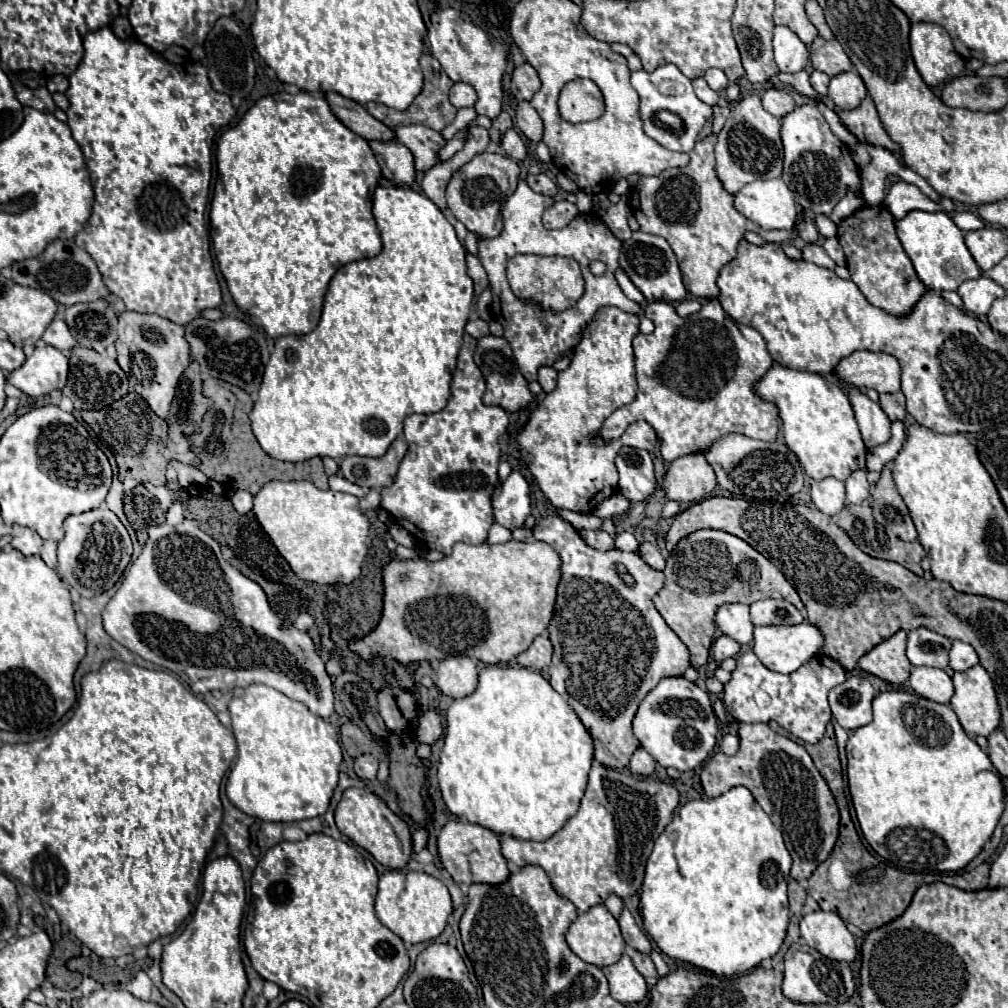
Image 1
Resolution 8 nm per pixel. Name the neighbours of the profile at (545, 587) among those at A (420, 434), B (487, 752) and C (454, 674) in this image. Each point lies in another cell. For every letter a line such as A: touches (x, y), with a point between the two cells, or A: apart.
A: touches (463, 542)
B: touches (496, 664)
C: touches (459, 654)

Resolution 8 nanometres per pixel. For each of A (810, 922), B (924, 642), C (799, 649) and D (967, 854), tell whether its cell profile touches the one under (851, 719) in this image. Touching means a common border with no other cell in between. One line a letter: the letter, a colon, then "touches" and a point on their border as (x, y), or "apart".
A: apart
B: apart
C: apart
D: touches (872, 715)

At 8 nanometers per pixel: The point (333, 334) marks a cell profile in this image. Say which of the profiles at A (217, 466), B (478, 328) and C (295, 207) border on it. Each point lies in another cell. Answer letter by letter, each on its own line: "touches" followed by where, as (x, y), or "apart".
A: touches (264, 450)
B: touches (466, 324)
C: touches (342, 266)

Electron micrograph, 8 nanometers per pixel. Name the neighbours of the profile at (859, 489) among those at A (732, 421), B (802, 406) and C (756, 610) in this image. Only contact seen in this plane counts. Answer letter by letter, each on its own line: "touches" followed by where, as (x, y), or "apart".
A: apart
B: touches (853, 472)
C: apart

